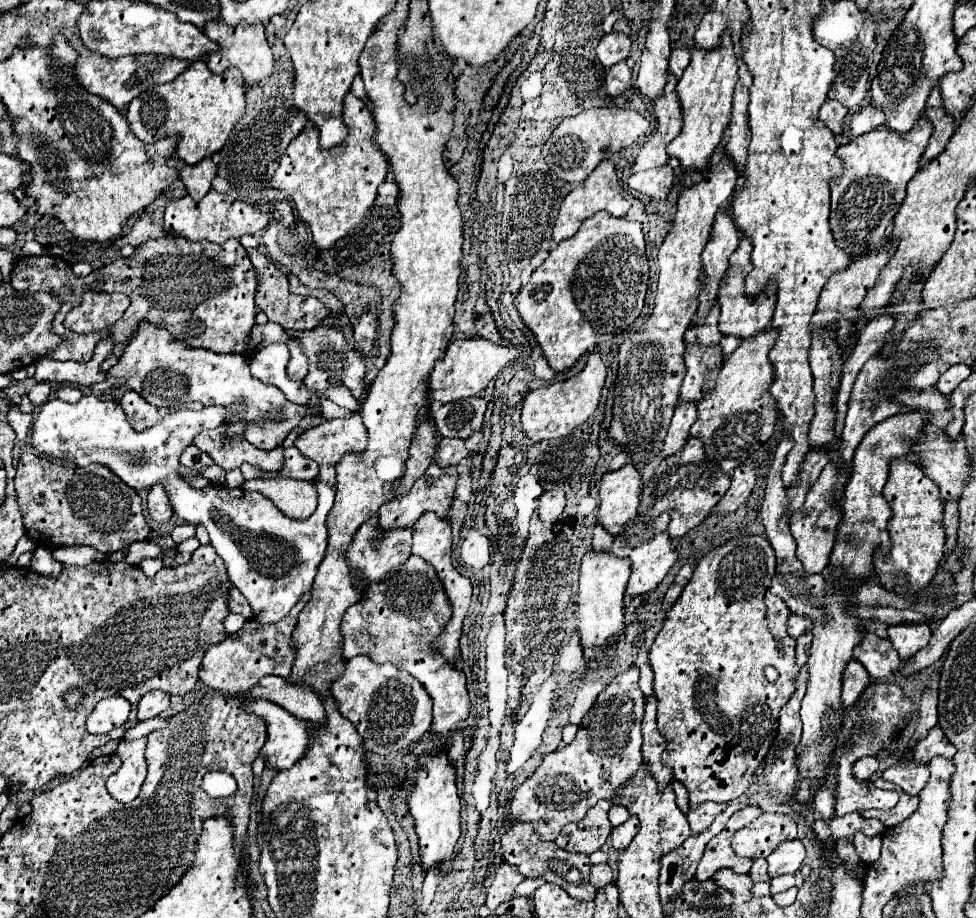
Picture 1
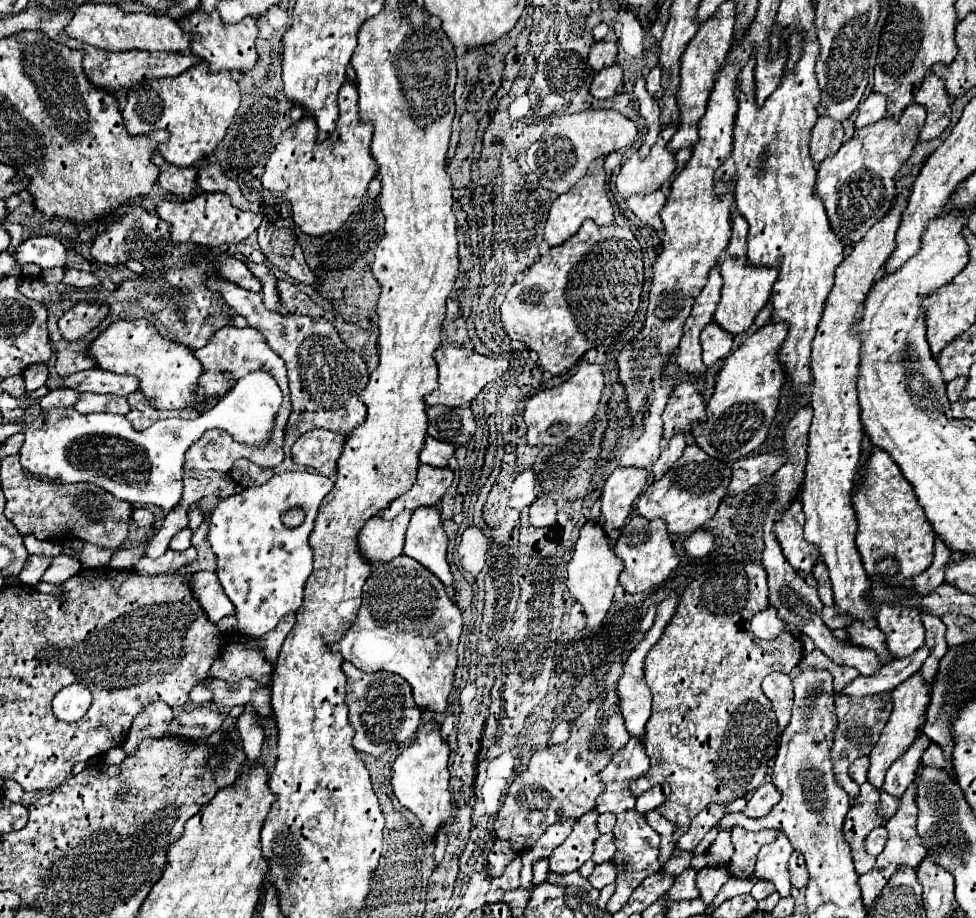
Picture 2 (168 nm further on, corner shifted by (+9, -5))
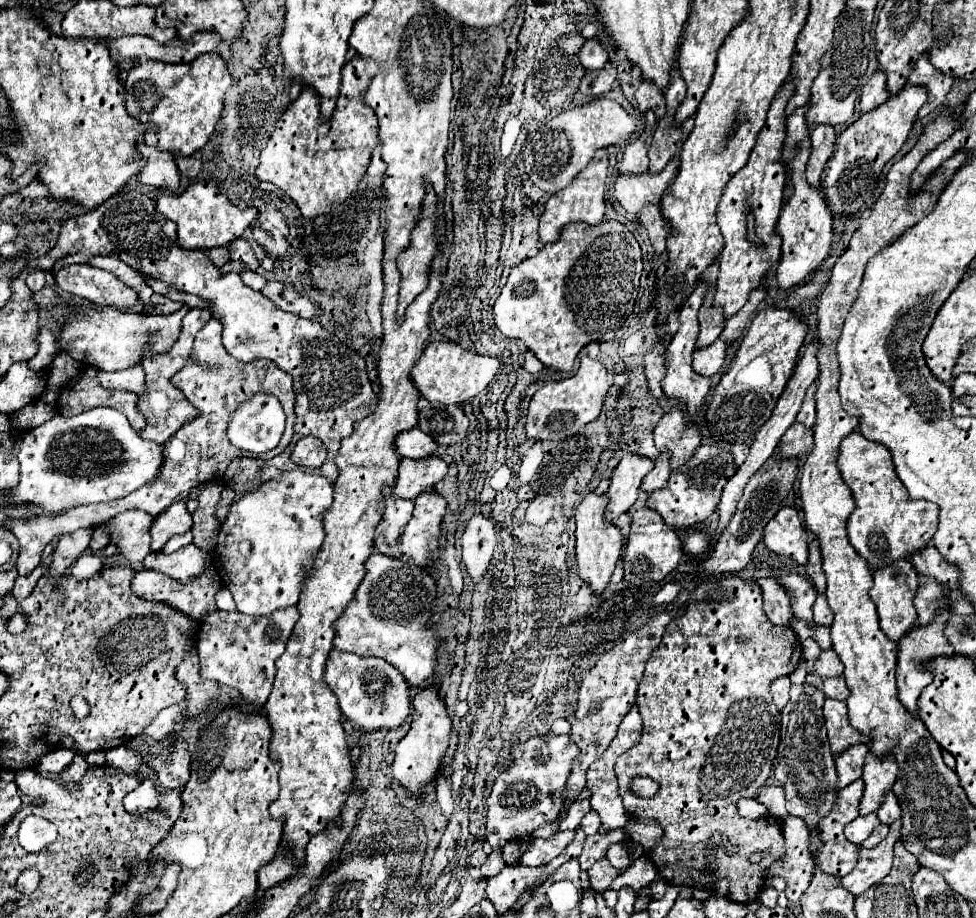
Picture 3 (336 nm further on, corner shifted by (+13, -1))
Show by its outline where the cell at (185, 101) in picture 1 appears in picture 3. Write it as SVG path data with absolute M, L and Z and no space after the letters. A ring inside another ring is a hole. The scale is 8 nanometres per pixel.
M217 52L203 54L189 64L167 64L167 62L139 62L135 64L125 80L127 110L139 122L155 122L157 130L143 134L145 144L157 146L167 152L181 152L191 156L203 148L215 130L223 110L225 90L233 78L227 72L227 64Z

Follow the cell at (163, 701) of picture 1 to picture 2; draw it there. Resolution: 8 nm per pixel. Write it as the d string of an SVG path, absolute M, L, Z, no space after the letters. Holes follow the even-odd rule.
M153 702L151 706L145 706L143 712L135 716L127 740L123 742L125 752L131 754L143 738L167 736L167 728L171 720L173 720L173 710L165 702Z

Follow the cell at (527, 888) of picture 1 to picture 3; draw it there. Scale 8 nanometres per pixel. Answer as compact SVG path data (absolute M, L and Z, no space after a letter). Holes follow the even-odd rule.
M565 830L565 832L557 832L553 838L547 840L535 840L533 846L523 854L521 864L523 866L543 866L547 862L551 862L565 846L569 846L569 842L573 842L575 832Z

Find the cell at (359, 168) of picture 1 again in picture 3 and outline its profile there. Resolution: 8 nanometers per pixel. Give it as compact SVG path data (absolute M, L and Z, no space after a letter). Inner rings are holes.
M359 56L343 66L341 96L329 120L323 120L319 114L319 96L315 90L305 86L289 110L281 114L267 146L261 150L261 164L257 166L255 176L285 190L305 218L327 214L349 198L369 166L371 152L379 138L375 112L367 108L363 94L375 76L375 70L375 60Z

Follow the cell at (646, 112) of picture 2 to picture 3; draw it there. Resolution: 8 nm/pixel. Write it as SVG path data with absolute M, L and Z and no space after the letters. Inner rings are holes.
M647 112L645 120L647 120L645 132L637 138L635 144L627 146L625 152L623 152L623 160L619 162L619 168L617 168L619 174L643 174L649 168L647 150L651 146L651 138L653 138L653 132L655 132L657 118L655 118L653 112Z

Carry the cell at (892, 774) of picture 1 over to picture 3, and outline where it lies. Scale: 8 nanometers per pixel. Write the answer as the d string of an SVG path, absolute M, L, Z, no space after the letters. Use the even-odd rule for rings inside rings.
M867 814L867 816L859 816L855 818L851 824L845 826L845 836L849 842L855 842L855 844L861 844L863 840L869 838L869 834L873 832L875 826L879 826L879 818L877 814Z

